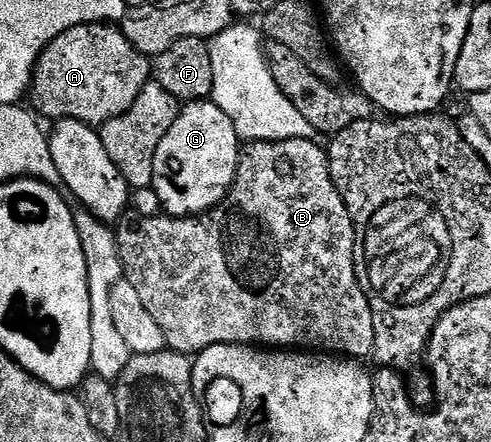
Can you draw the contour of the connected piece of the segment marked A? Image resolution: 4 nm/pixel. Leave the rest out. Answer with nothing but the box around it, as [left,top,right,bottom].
[29,22,152,125]

